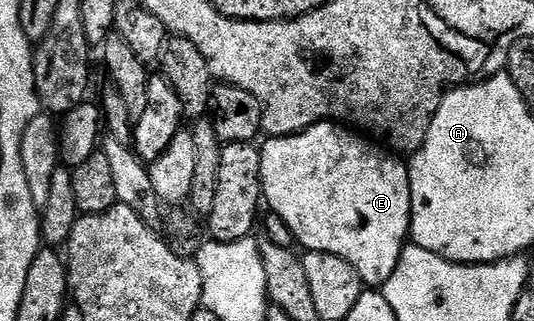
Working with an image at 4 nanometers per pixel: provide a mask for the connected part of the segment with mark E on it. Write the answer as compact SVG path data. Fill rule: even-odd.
M321 121L299 133L287 137L272 137L261 142L262 150L262 195L269 212L274 213L292 231L295 242L303 245L303 250L312 253L327 253L336 255L348 263L352 263L354 270L360 275L363 286L381 287L388 279L392 279L392 271L396 271L396 263L400 263L402 250L408 244L410 237L410 212L412 211L412 191L410 190L410 170L405 160L399 159L393 152L387 151L381 144L367 139L361 132L347 127L342 123Z

